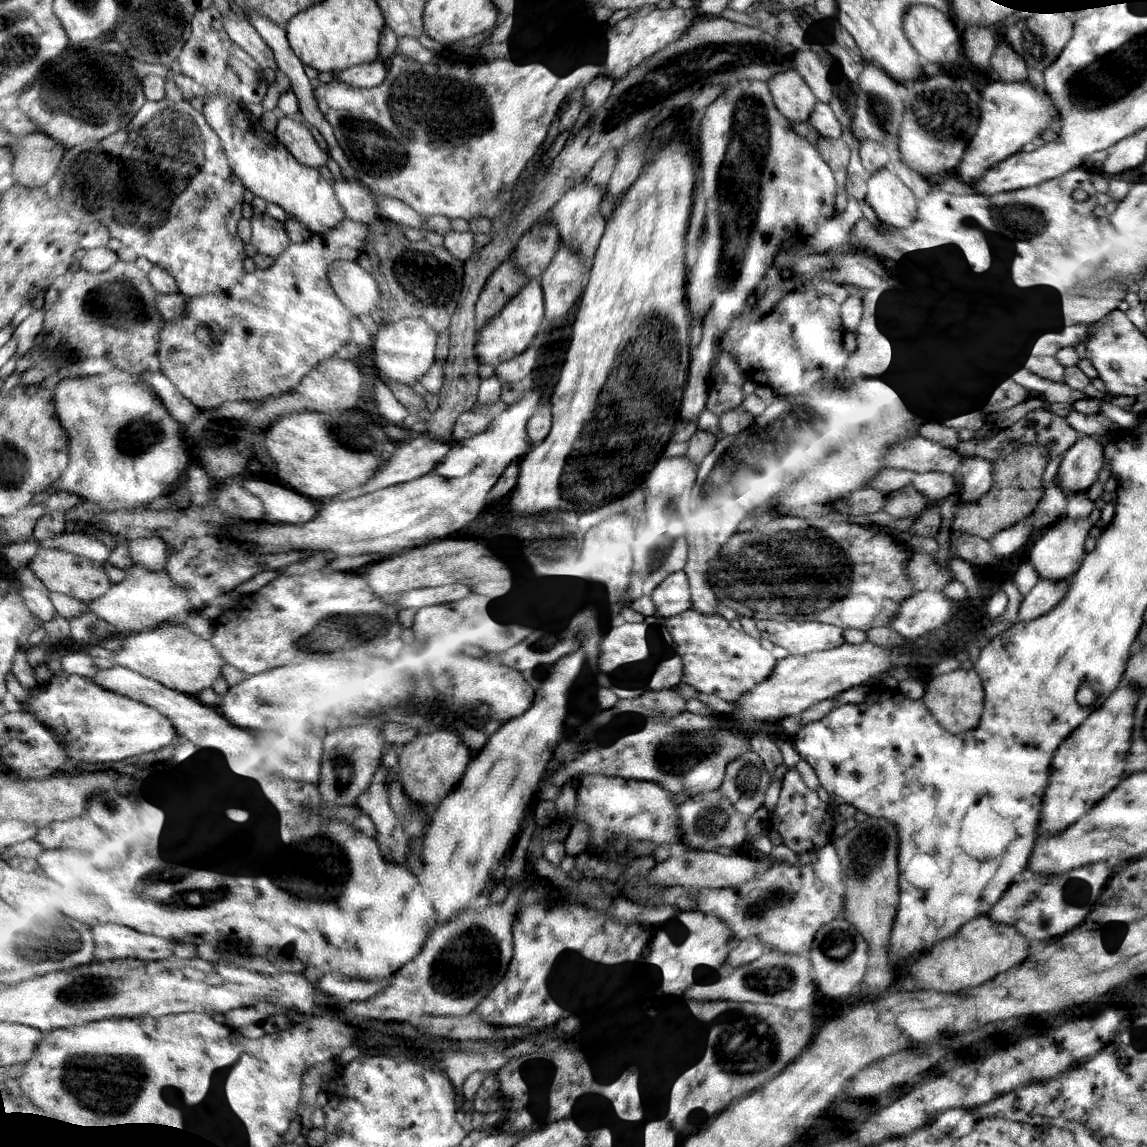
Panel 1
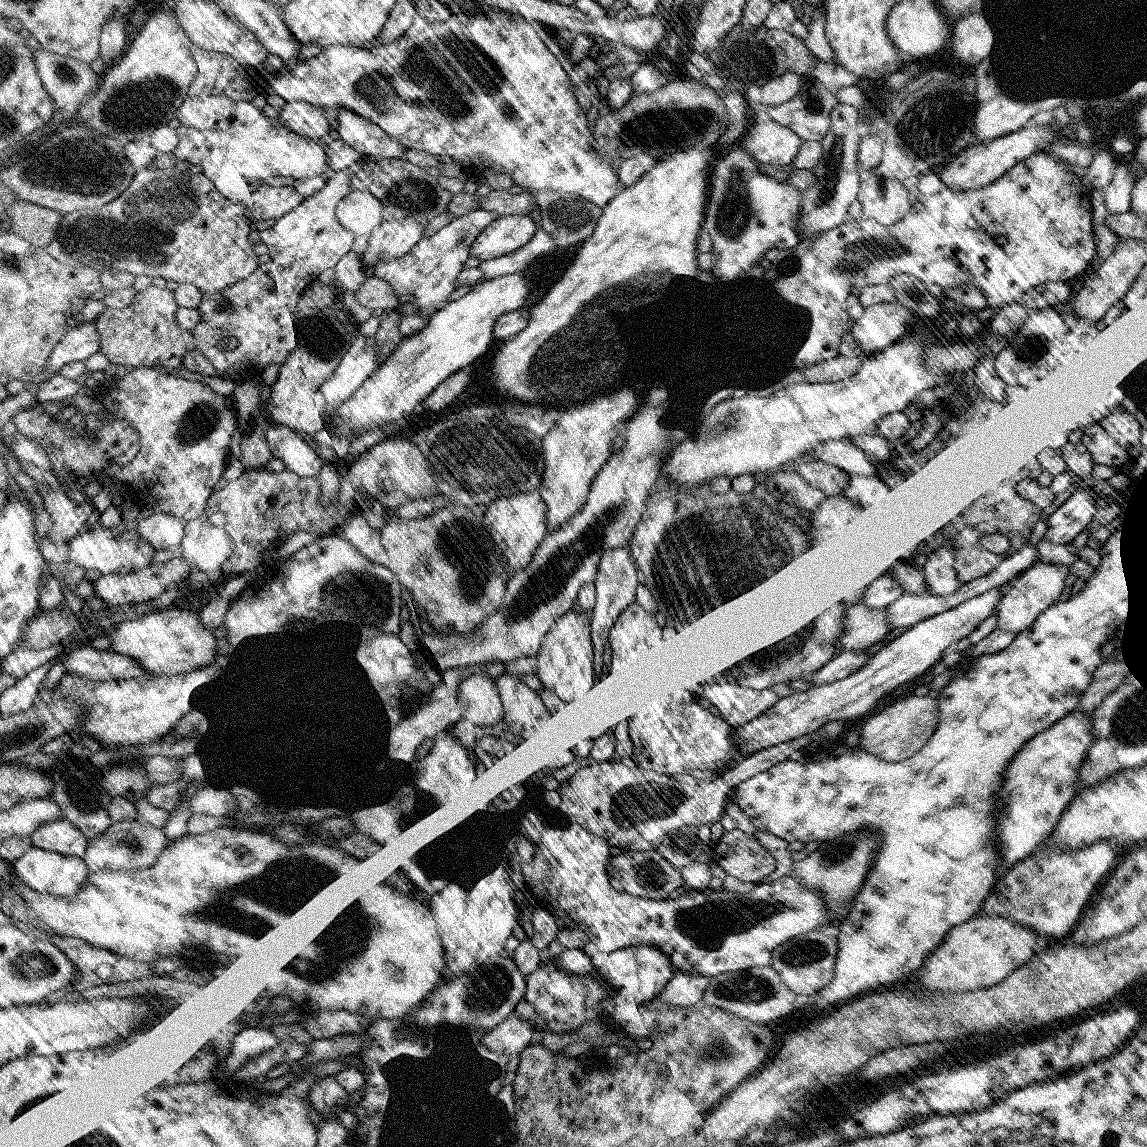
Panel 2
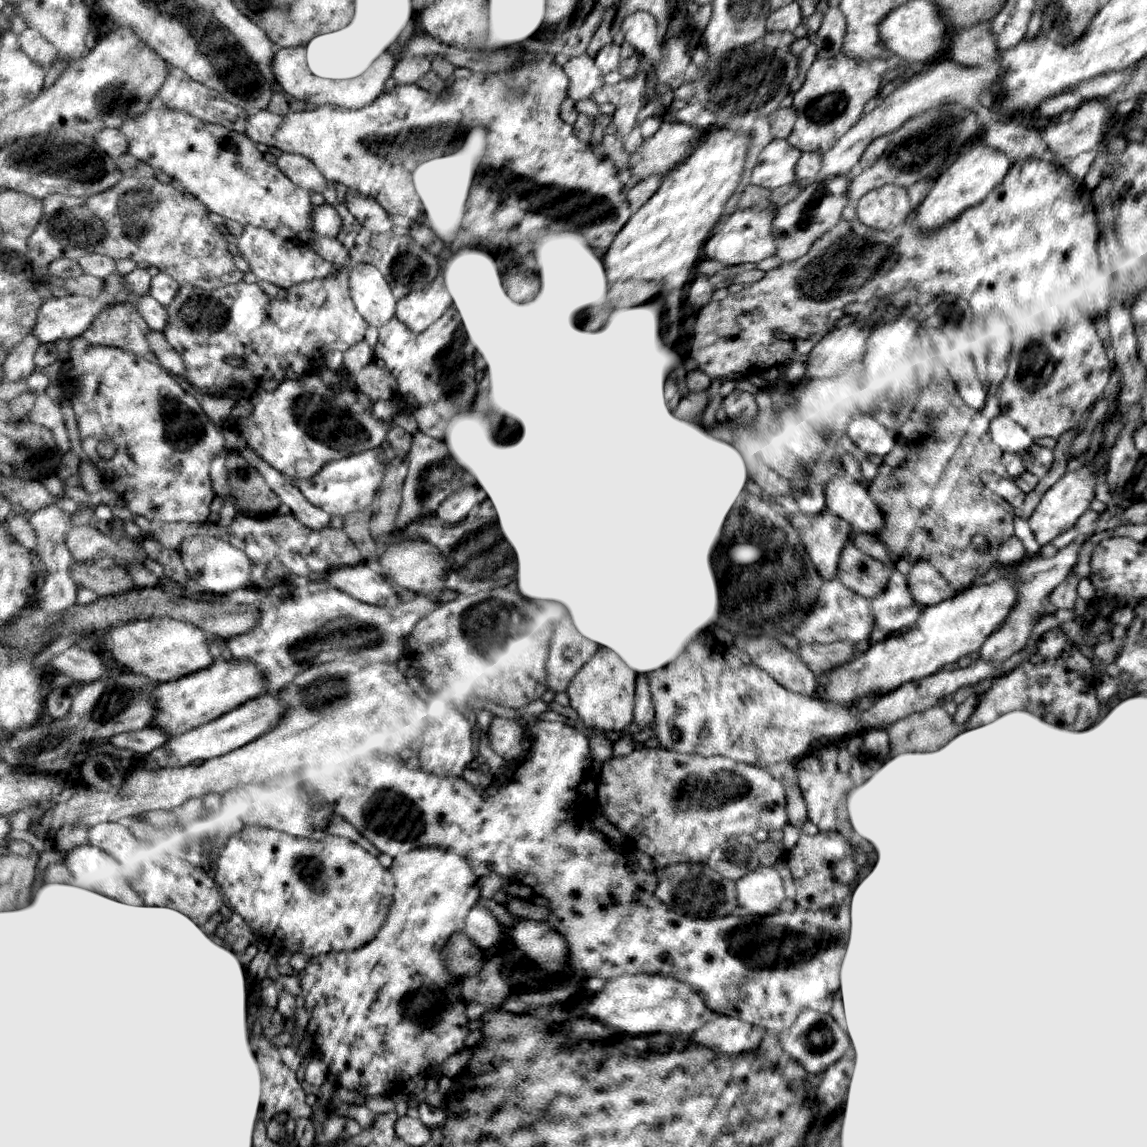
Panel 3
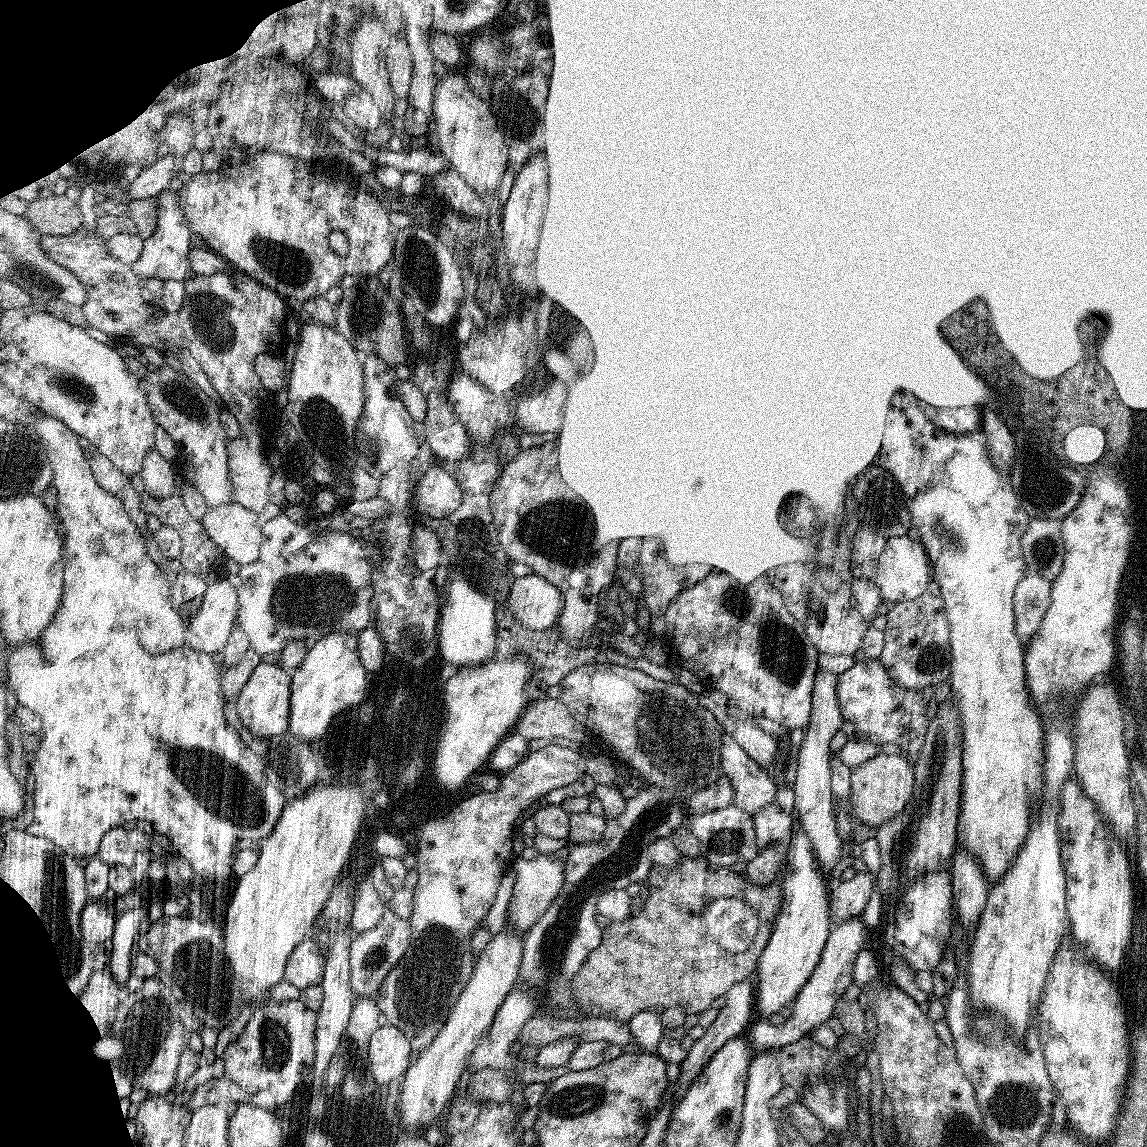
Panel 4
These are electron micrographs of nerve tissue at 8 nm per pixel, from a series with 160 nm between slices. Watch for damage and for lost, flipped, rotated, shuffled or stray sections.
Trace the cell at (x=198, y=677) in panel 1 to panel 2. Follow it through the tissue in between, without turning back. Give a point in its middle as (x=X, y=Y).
(x=168, y=639)

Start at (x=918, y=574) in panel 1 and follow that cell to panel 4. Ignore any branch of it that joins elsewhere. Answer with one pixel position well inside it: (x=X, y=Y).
(x=755, y=789)

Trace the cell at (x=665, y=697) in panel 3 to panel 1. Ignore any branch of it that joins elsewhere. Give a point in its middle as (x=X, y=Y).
(x=723, y=661)

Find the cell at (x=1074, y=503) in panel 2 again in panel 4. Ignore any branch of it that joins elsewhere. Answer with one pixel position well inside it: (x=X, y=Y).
(x=698, y=1142)

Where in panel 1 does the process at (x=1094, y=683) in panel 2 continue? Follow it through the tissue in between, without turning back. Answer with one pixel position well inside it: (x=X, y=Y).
(x=1146, y=664)

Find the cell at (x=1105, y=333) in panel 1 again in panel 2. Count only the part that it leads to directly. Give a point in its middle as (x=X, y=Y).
(x=1113, y=443)

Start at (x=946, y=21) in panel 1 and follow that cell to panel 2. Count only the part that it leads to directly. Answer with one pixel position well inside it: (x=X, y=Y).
(x=916, y=27)

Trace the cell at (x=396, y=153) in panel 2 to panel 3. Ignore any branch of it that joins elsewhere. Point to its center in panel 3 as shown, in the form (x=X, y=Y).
(x=370, y=214)

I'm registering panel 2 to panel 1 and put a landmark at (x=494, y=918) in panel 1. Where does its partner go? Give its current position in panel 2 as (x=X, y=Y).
(x=508, y=950)

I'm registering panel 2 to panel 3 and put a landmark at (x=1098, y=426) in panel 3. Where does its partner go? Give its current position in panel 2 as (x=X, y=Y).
(x=1130, y=431)

